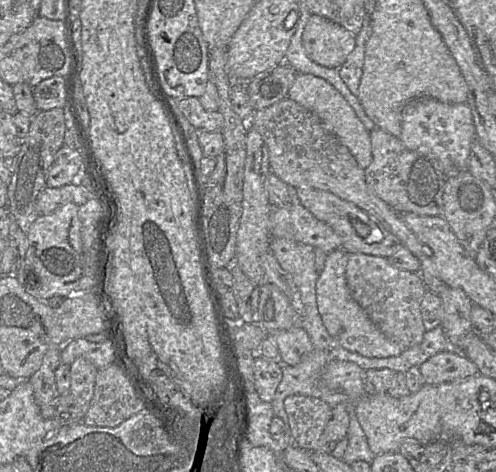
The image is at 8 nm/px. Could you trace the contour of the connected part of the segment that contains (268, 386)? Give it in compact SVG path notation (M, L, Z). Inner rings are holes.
M257 354L253 365L255 389L264 402L272 402L282 379L282 364L279 360L266 359Z

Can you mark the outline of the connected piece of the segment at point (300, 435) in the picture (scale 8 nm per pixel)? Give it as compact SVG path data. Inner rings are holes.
M290 395L284 400L284 408L293 443L308 452L316 451L331 407L320 398Z

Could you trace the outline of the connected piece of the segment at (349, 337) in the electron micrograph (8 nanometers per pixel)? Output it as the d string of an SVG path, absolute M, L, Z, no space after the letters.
M342 248L328 253L316 282L317 308L326 330L344 349L364 357L386 358L401 354L405 348L387 339L352 298L346 281L347 262L348 253Z

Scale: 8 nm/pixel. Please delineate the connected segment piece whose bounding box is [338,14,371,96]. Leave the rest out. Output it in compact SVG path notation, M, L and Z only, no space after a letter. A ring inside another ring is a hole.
M371 16L364 17L363 25L356 34L356 44L346 61L341 65L339 75L352 94L358 96L360 81L363 73L365 48L371 32Z

